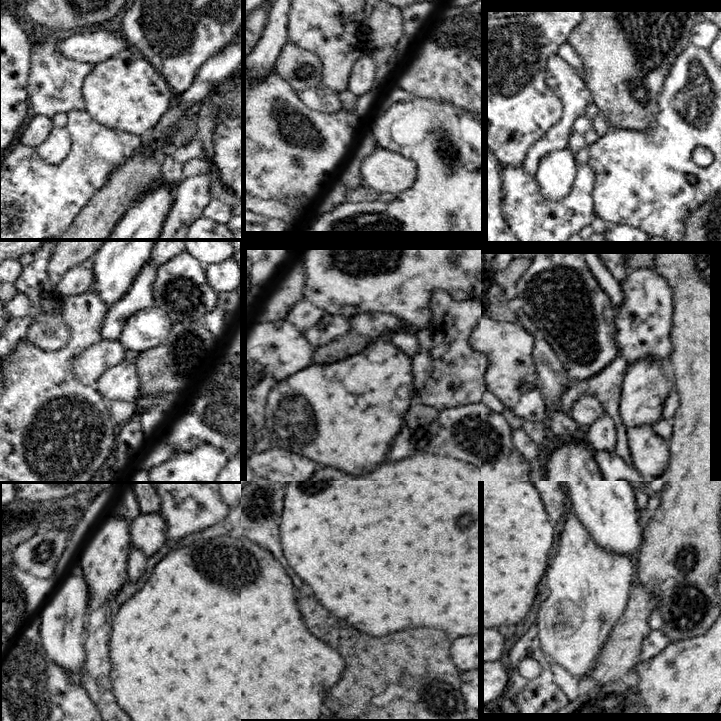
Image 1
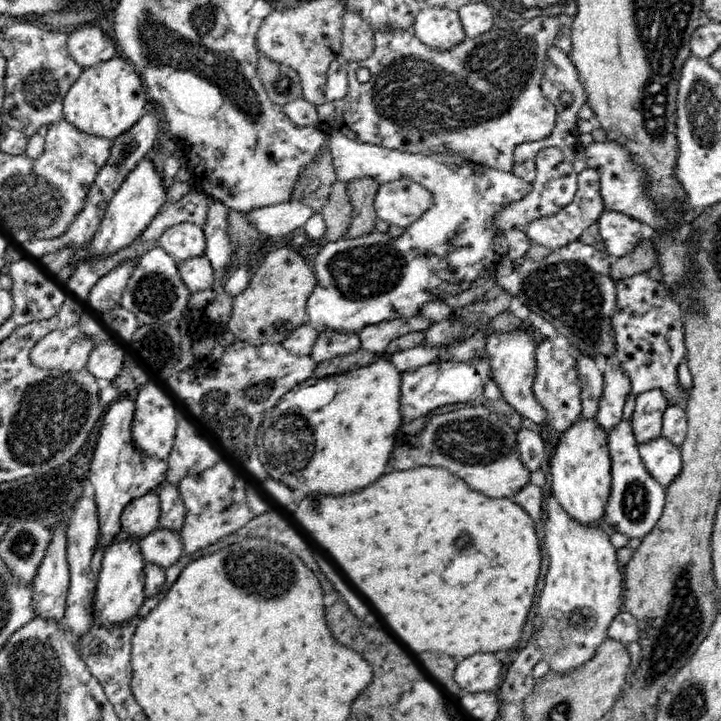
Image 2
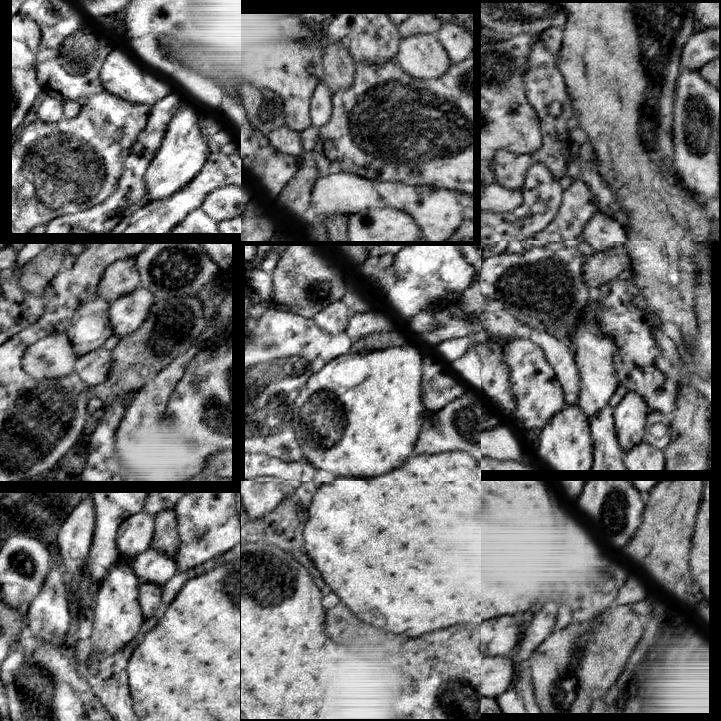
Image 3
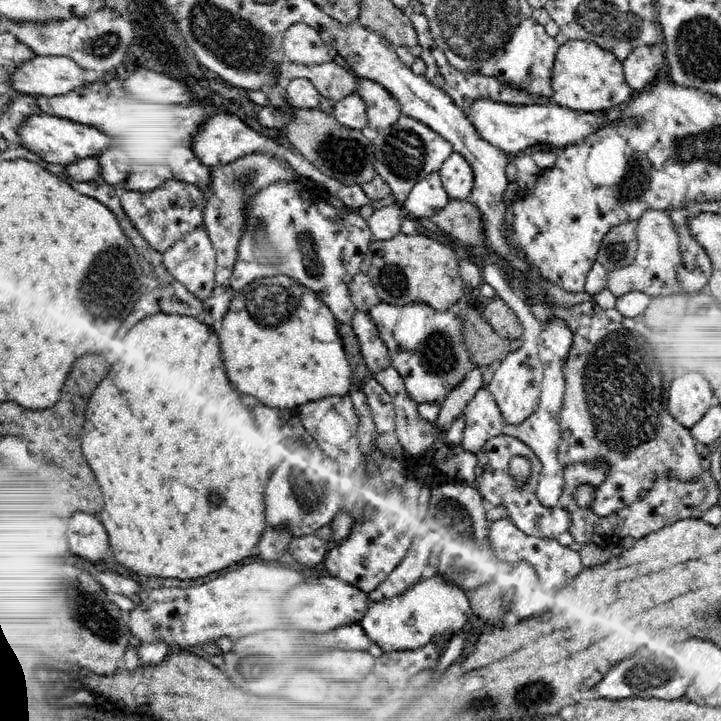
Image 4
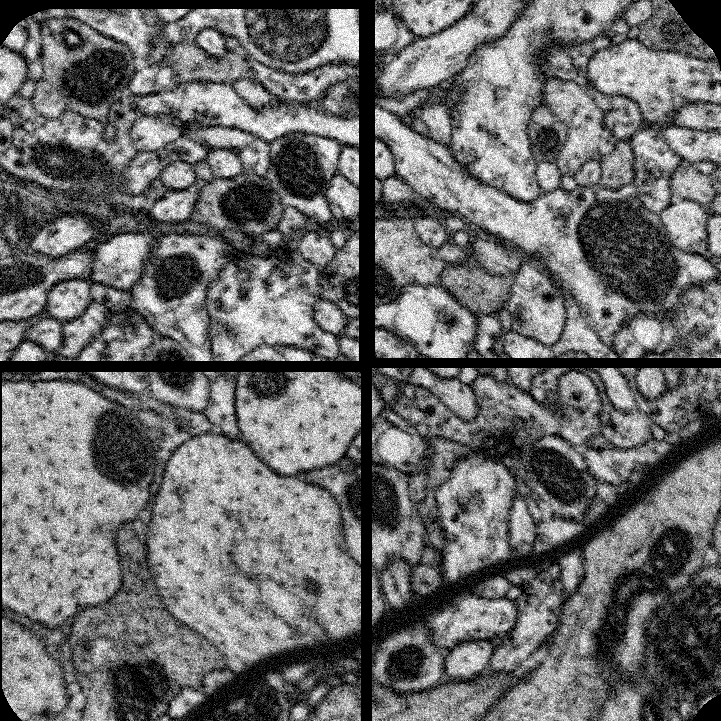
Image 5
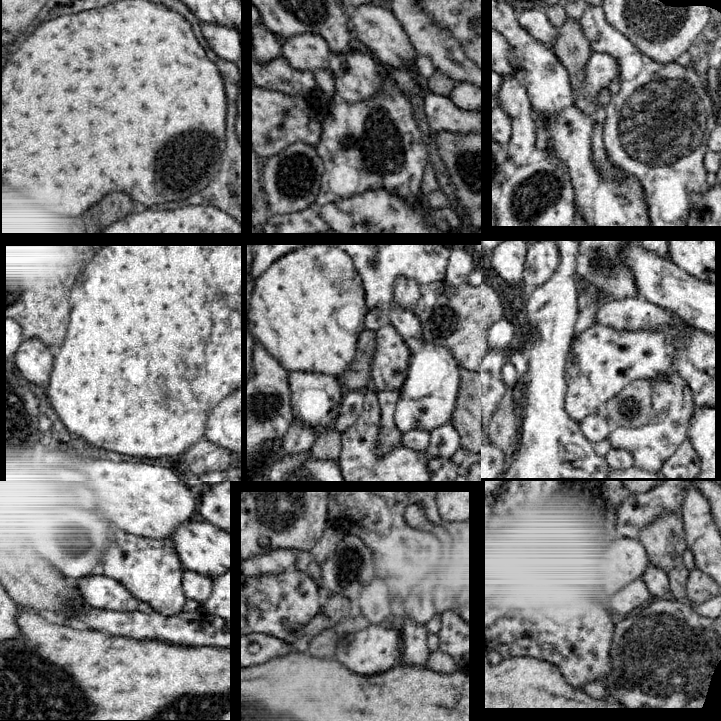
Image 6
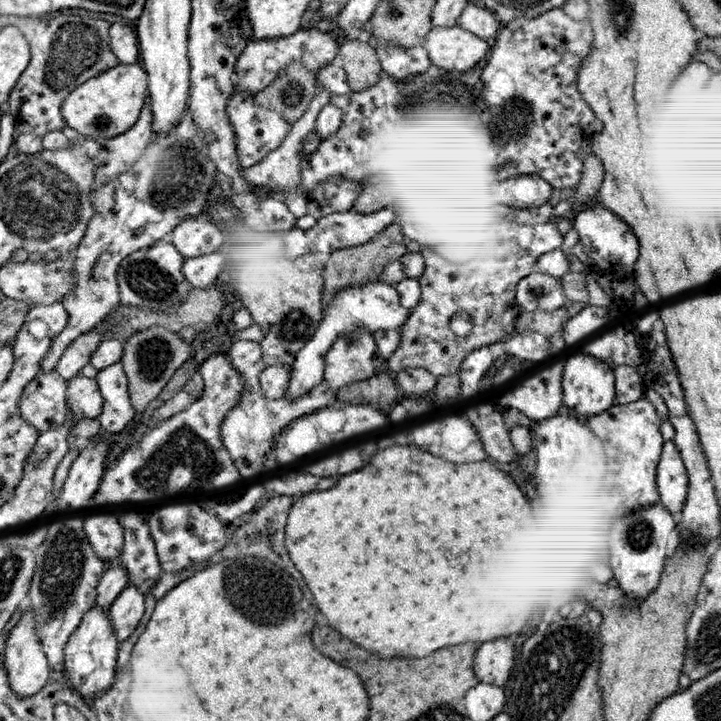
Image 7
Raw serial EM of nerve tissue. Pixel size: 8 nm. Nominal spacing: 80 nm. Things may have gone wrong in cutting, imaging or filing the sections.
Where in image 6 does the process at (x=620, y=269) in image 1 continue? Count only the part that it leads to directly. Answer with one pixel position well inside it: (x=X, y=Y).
(x=371, y=651)

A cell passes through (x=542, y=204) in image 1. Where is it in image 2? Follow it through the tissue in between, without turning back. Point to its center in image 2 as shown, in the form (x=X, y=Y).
(x=561, y=230)

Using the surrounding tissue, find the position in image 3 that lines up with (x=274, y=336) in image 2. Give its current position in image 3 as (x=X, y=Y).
(x=313, y=306)

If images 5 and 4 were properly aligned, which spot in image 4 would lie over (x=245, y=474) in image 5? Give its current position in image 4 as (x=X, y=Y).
(x=198, y=370)

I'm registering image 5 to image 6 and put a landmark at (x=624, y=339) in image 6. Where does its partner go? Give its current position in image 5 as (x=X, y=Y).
(x=481, y=114)

